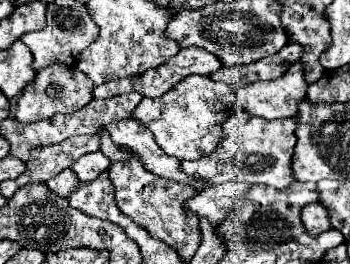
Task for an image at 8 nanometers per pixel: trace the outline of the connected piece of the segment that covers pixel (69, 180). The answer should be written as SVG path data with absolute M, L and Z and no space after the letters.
M66 168L66 170L62 170L60 174L56 174L54 178L50 178L46 184L50 186L50 190L52 190L54 194L68 198L70 192L76 188L78 178L76 178L76 174L74 174L70 168Z

